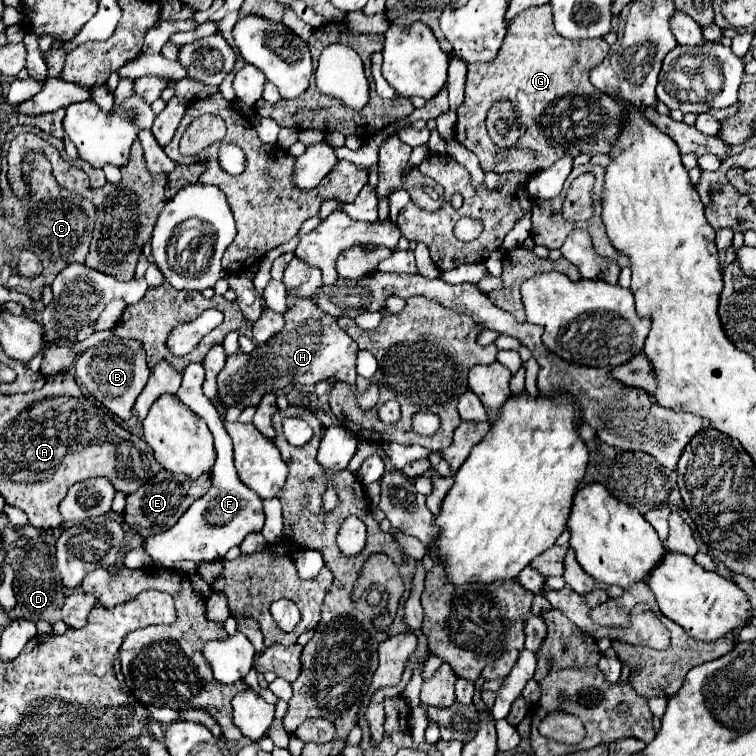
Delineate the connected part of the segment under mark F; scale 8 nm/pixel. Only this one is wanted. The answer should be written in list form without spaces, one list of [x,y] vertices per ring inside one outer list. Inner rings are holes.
[[[188,364],[186,370],[182,372],[178,398],[182,404],[186,404],[194,414],[198,414],[208,424],[214,436],[218,458],[212,468],[210,490],[202,498],[198,498],[170,530],[156,534],[144,542],[146,552],[156,560],[156,564],[162,564],[164,568],[172,568],[174,562],[178,560],[194,560],[194,562],[214,562],[216,558],[220,560],[232,546],[240,546],[248,534],[262,532],[262,526],[264,526],[262,498],[254,490],[250,490],[246,484],[242,484],[242,480],[238,478],[234,468],[232,440],[224,428],[222,418],[218,416],[218,410],[204,396],[202,382],[204,382],[202,364]]]

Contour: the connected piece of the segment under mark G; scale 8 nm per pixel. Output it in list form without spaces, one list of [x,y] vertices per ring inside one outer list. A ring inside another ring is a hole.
[[[550,4],[544,6],[534,6],[528,8],[526,12],[520,12],[514,16],[514,22],[508,26],[508,34],[504,38],[504,44],[498,52],[498,56],[486,64],[470,64],[468,66],[468,76],[466,76],[466,88],[464,88],[464,106],[458,110],[458,122],[456,122],[456,140],[464,144],[468,150],[472,150],[478,158],[485,172],[520,171],[533,174],[537,170],[546,170],[562,156],[578,156],[578,154],[610,154],[612,144],[618,138],[618,132],[622,128],[624,120],[624,104],[612,100],[610,96],[598,92],[590,80],[588,72],[602,62],[602,58],[608,54],[608,44],[604,38],[592,38],[592,40],[568,40],[562,38],[554,30],[552,22],[552,8]],[[508,98],[512,100],[518,122],[520,122],[520,132],[522,138],[517,145],[507,149],[498,148],[484,126],[486,112],[488,108],[496,102]],[[494,154],[502,156],[502,160],[497,162]]]

